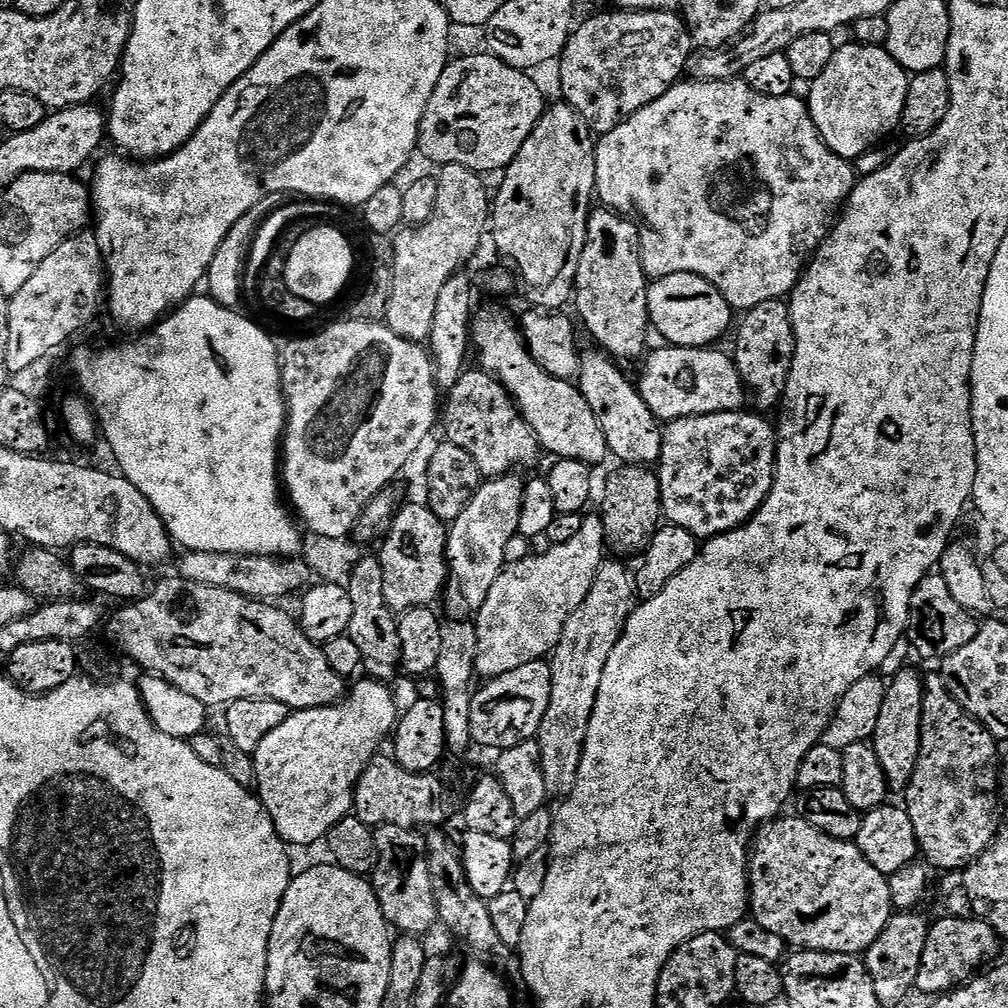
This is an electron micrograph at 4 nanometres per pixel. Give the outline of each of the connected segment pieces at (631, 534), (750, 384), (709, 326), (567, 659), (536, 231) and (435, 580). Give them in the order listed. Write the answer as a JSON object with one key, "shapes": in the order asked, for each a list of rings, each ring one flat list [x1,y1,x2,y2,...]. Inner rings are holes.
{"shapes":[[[621,465,620,469,609,476,604,486,600,517,605,541,609,549,615,551,615,555,628,558,624,556,637,557,642,554,662,526,663,508,659,475,646,466]],[[784,300,762,302,762,306,754,306,749,312,743,313,744,321,740,324,740,333,736,336,736,360,734,366,740,371,747,391,752,392,756,404,760,408,772,408,781,403,784,394,784,383,792,369,792,360,796,356,796,335,792,329,792,313]],[[678,272,652,280,648,286,648,316,653,329,656,328,665,336,669,345,677,348,707,348,715,345,728,332,732,324,734,309,726,302,721,292,706,278,698,274]],[[608,558,600,565,590,586,590,594,586,594,582,606,578,606,578,610,570,614,562,630,562,638,557,642,550,660,552,706,548,709,546,730,541,731,538,743,546,786,553,797,566,798,576,785,576,772,584,754,584,743,598,698,598,688,602,686,606,662,624,632,624,626,638,596,633,573,630,568,628,572,624,564,627,563]],[[559,102,553,106,545,107,544,112,540,116,540,121,534,126,534,130,530,134,530,138,526,138,526,142,522,146,522,150,518,150,518,154,513,158,512,163,508,165,503,173,504,181,500,184,500,193,494,196,494,228,496,224,496,244,508,256,513,256,518,265,519,271,534,284,540,287,540,292,544,295,543,307,548,310,556,310,561,307,560,300,555,296,556,288,564,288,573,283,576,267,582,258,582,252,586,246,586,236,588,234,588,220,591,217,594,207,594,197,596,196,596,142,597,137,594,135,592,127,588,125,586,118,582,116,580,111,572,108,567,102]],[[408,502,403,505,378,549,382,566,382,594,389,608,397,614,435,605,435,600,444,592,444,583,447,585,450,580,448,528,445,521,432,513,431,508,420,504]]]}

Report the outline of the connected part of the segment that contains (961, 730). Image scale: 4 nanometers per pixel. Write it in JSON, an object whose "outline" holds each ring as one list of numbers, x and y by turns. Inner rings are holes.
{"outline":[[939,675,924,680,920,749,912,781,906,789,906,809,919,842,919,851,933,869,963,869,997,839,1000,773,996,747,996,737,948,695,948,687]]}

